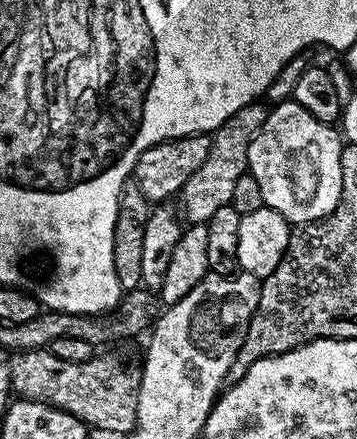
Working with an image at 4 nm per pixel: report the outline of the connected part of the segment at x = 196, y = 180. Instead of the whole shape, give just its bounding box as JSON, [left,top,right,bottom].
[178,103,270,225]

